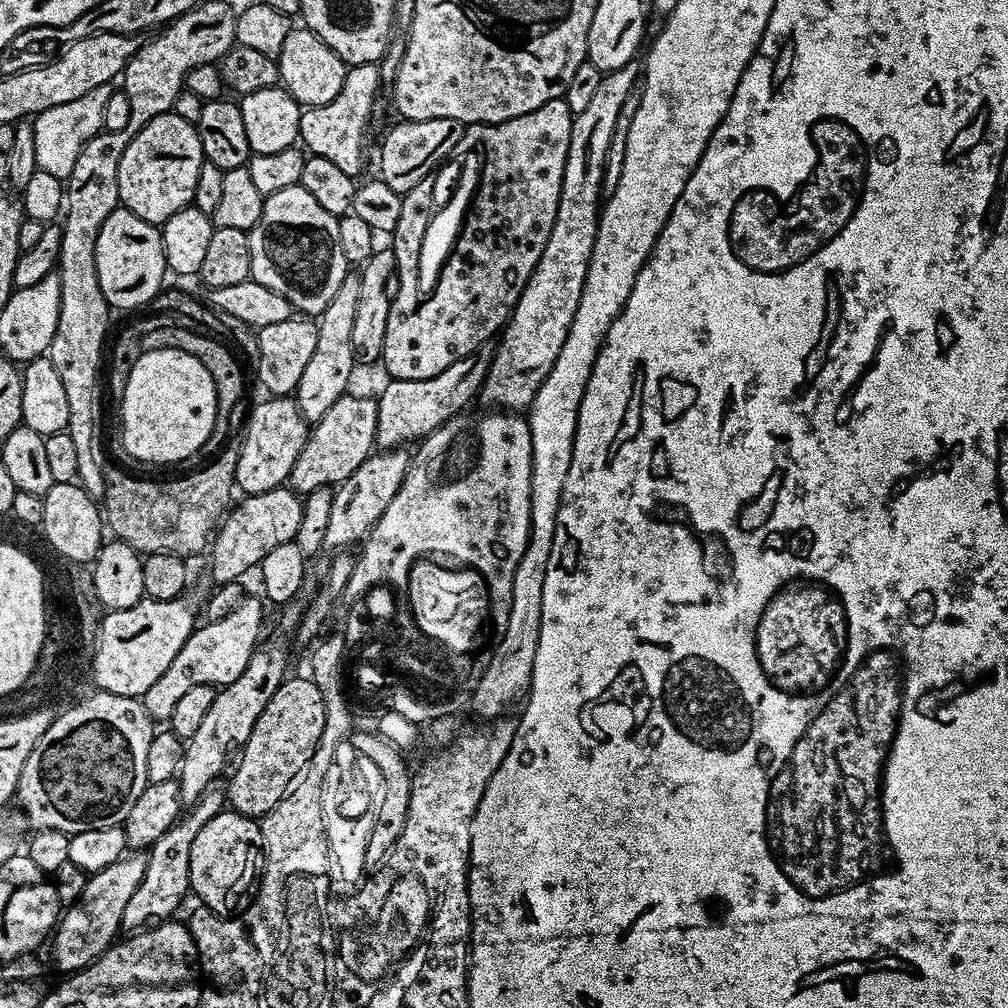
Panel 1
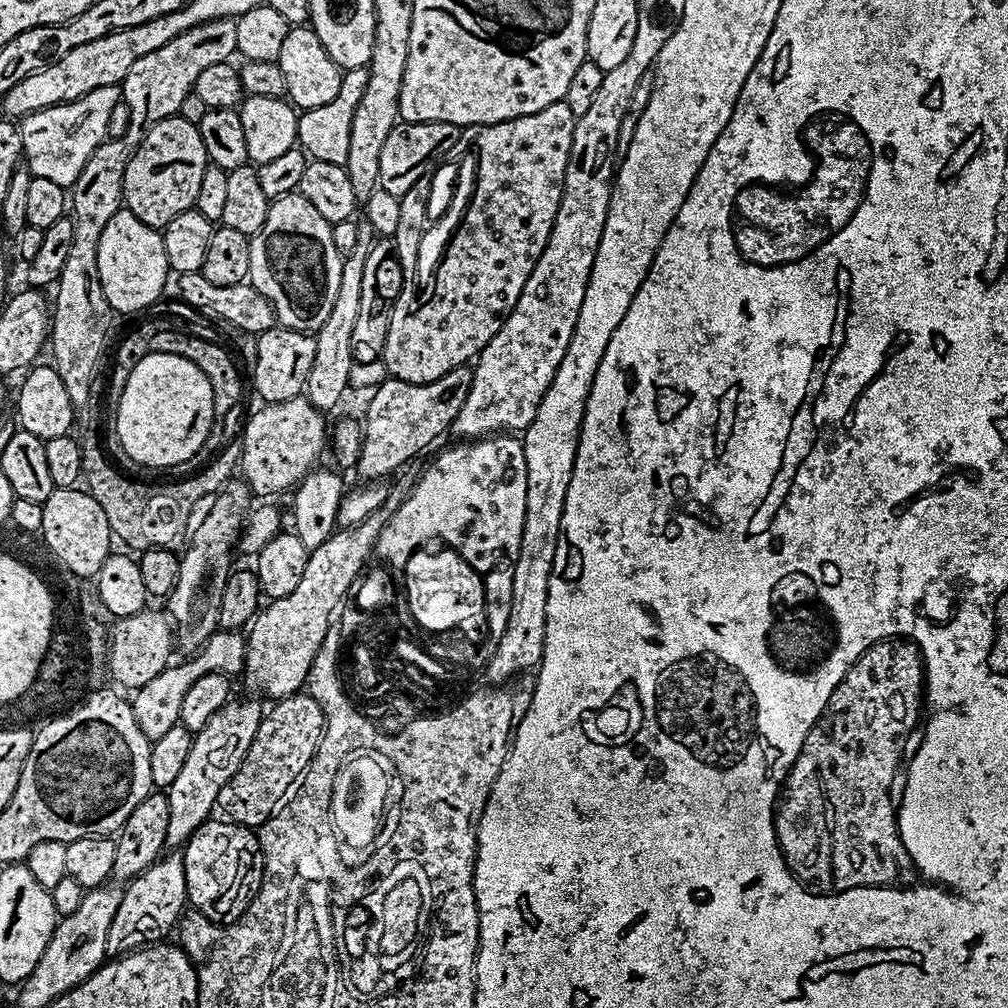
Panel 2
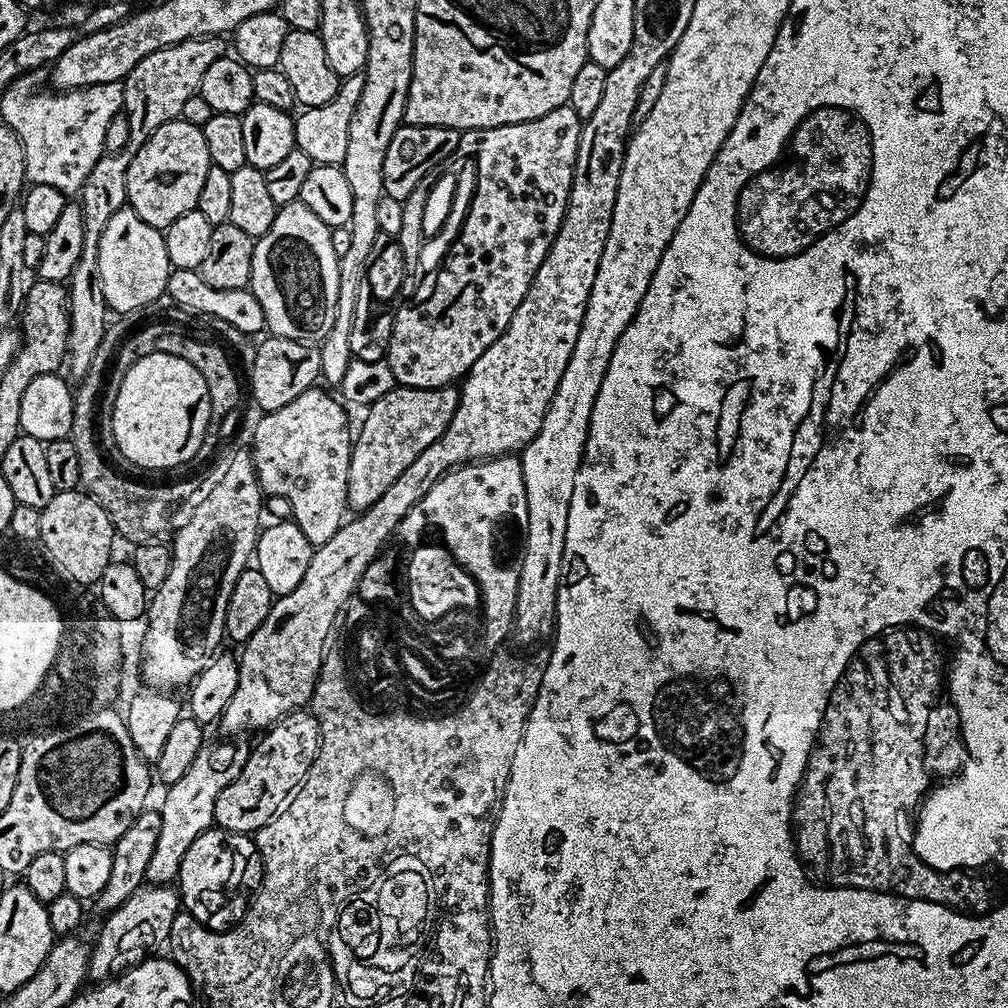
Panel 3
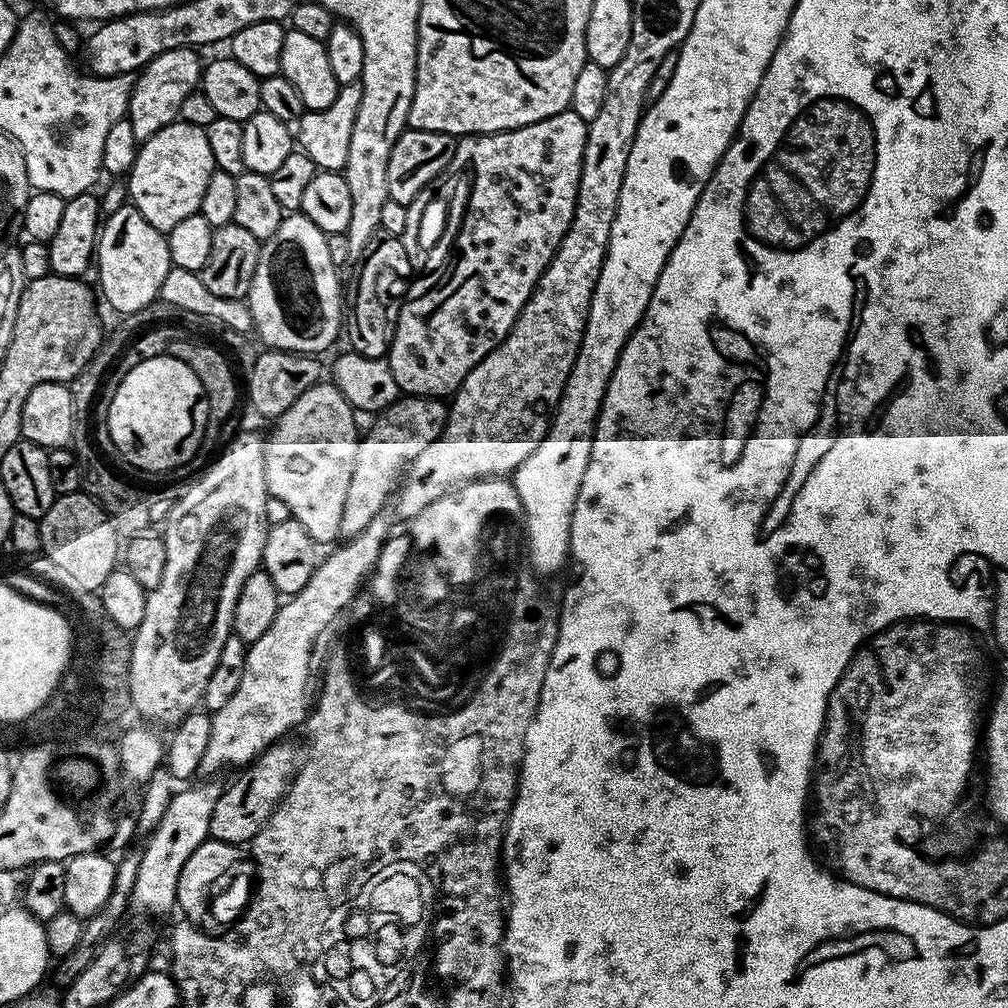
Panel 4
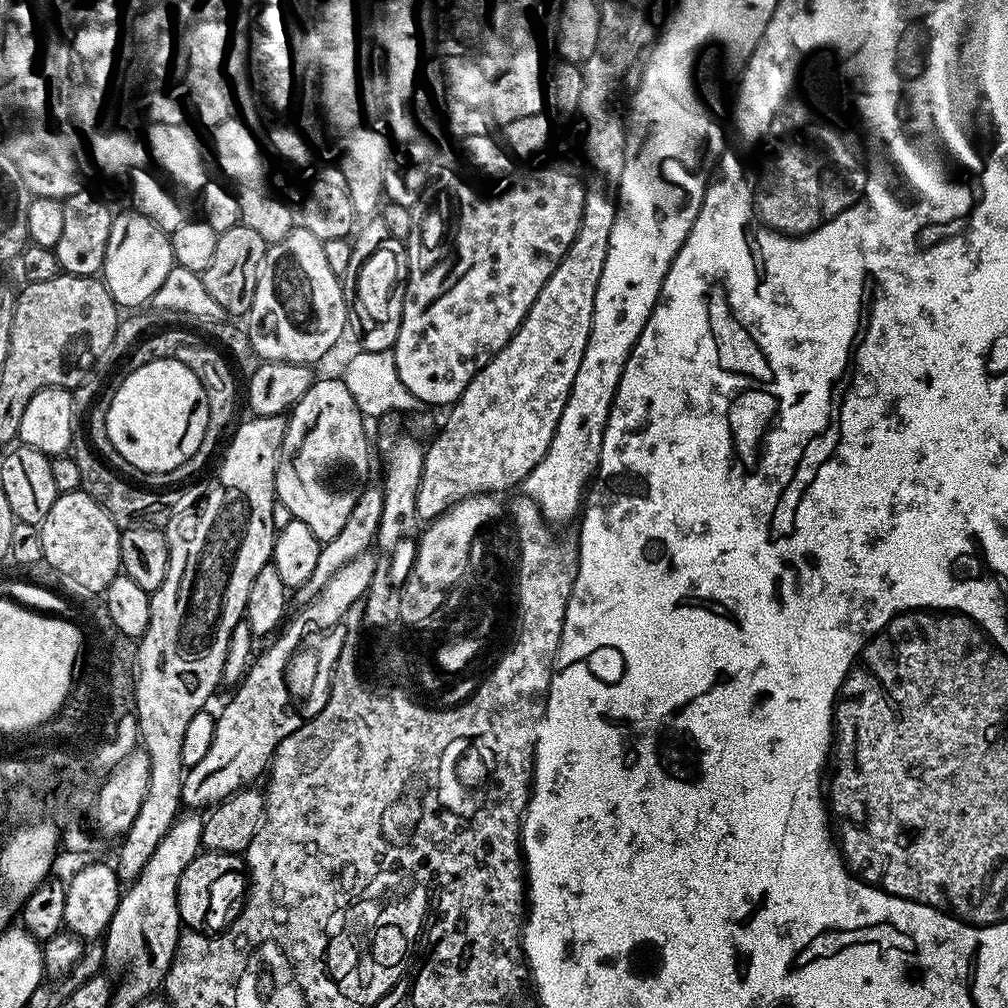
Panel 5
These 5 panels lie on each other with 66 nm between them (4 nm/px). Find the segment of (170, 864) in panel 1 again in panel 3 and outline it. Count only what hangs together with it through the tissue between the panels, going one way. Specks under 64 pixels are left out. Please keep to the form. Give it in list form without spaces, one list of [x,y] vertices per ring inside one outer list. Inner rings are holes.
[[[148,884],[130,894],[130,898],[126,898],[126,902],[118,906],[118,910],[103,917],[104,925],[96,936],[96,944],[94,940],[88,954],[87,979],[103,982],[113,976],[121,976],[126,970],[159,953],[156,951],[167,945],[170,926],[174,926],[174,918],[181,911],[180,894],[175,887]]]

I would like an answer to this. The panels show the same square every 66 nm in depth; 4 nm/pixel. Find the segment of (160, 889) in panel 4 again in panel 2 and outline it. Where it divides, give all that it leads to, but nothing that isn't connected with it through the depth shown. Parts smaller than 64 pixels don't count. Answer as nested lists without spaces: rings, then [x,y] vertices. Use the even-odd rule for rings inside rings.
[[[232,698],[220,707],[218,712],[210,718],[210,722],[206,722],[206,726],[202,726],[200,732],[193,735],[190,754],[186,754],[186,763],[178,773],[178,778],[174,778],[174,782],[166,789],[170,806],[170,826],[166,826],[166,845],[183,846],[187,844],[188,839],[196,833],[201,824],[213,815],[216,799],[222,786],[226,786],[226,782],[230,782],[230,778],[238,774],[238,766],[242,766],[246,758],[246,750],[250,750],[250,742],[254,742],[254,734],[258,734],[261,715],[262,707],[260,708],[258,701]]]

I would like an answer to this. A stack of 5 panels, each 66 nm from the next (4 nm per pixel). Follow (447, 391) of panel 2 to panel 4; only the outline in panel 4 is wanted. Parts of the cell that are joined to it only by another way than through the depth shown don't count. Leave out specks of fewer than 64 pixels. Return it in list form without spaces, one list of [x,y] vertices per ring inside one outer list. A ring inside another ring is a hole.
[[[409,396],[398,398],[389,408],[384,409],[375,417],[376,425],[372,428],[372,433],[369,436],[361,435],[358,439],[358,454],[354,454],[354,474],[350,474],[350,486],[346,489],[346,503],[342,505],[342,526],[340,527],[340,536],[344,540],[352,540],[358,534],[362,534],[362,530],[366,530],[366,526],[370,526],[370,522],[383,510],[389,507],[390,501],[393,499],[394,491],[397,489],[398,481],[401,479],[402,473],[412,463],[414,458],[418,458],[418,453],[426,450],[426,446],[430,446],[430,442],[434,442],[444,432],[444,427],[448,421],[449,405],[443,399],[434,396]]]

